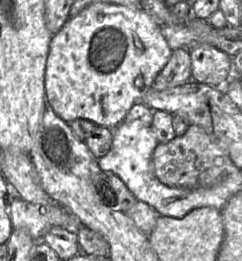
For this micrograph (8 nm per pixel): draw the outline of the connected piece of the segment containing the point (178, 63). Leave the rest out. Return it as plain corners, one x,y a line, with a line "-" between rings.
175,49
152,88
158,91
175,88
191,80
191,59
188,49

